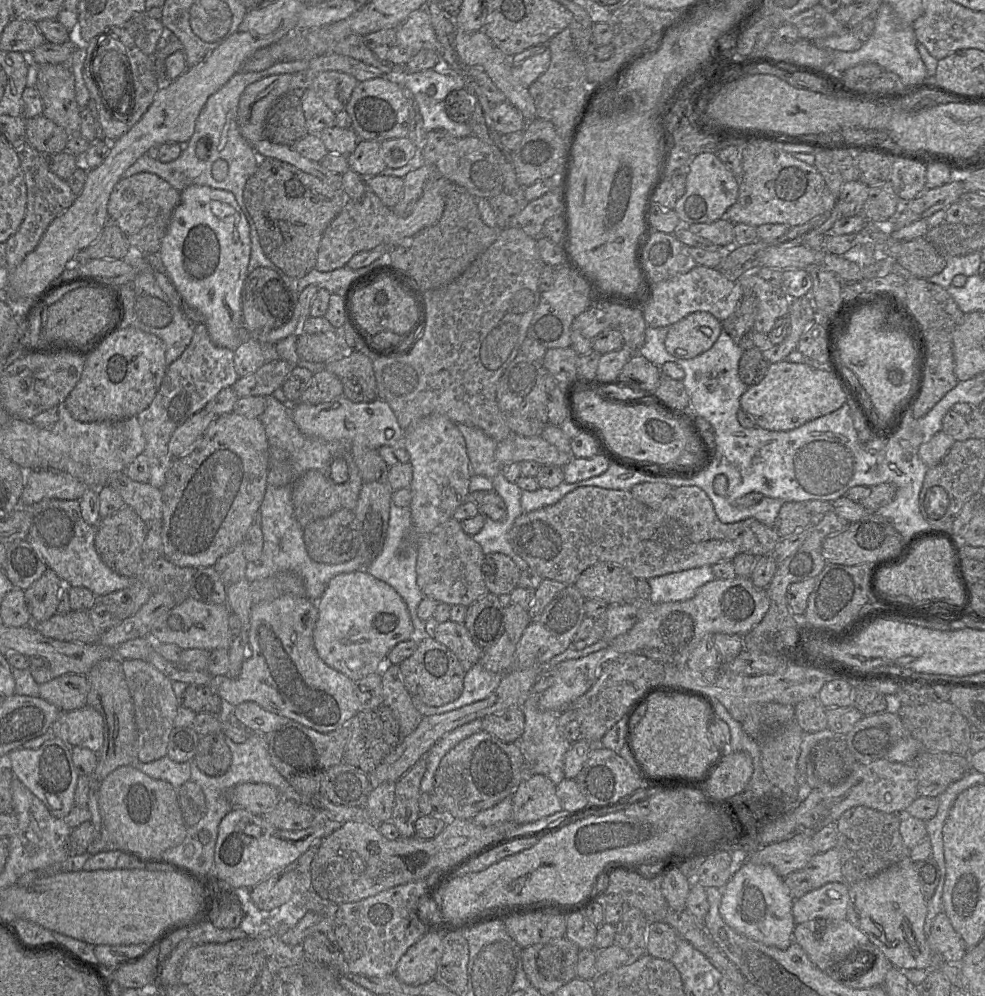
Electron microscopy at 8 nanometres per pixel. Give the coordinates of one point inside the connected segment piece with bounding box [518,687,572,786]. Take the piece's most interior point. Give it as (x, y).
(544, 748)

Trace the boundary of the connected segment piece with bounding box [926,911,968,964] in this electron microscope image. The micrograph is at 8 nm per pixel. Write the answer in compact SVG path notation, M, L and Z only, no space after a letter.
M944 911L934 918L926 939L930 951L940 954L948 964L960 964L968 950Z

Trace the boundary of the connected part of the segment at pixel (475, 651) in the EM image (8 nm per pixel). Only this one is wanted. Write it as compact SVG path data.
M450 620L438 624L433 639L454 653L465 673L480 661L483 653L483 649L472 640L465 626Z

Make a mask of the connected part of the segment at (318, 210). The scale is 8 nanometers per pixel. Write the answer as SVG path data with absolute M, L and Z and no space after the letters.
M271 158L260 161L257 171L245 185L243 197L263 253L283 274L294 280L315 268L322 236L348 200L341 187L333 187L293 165Z

